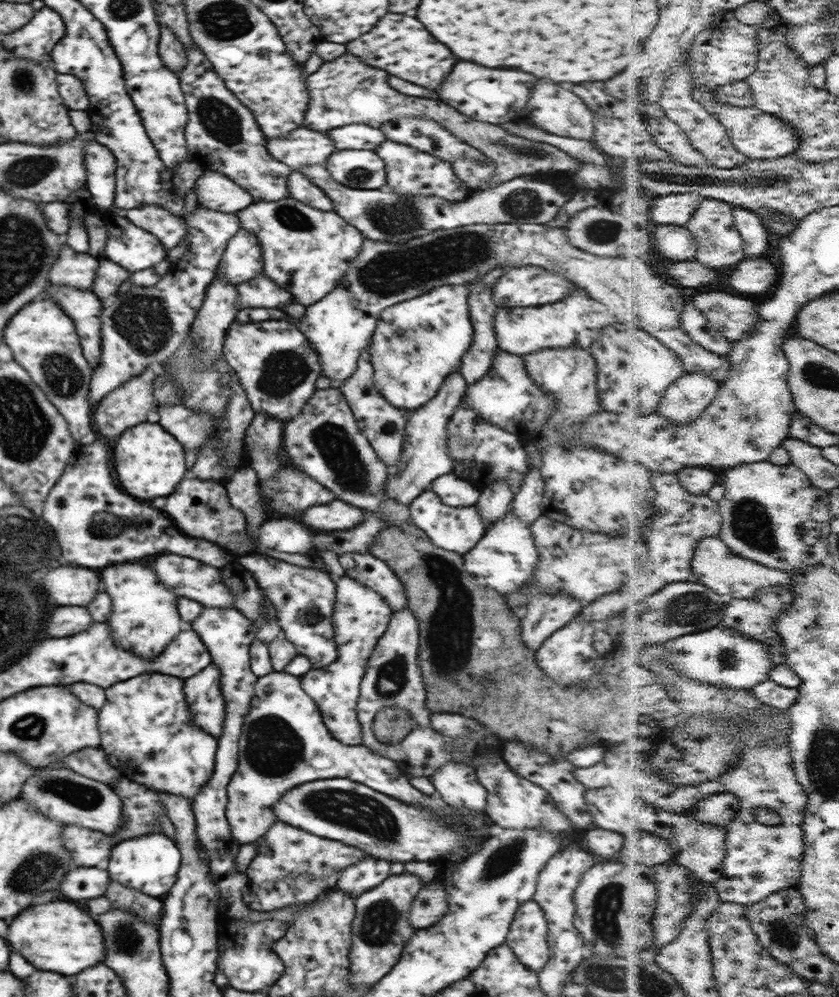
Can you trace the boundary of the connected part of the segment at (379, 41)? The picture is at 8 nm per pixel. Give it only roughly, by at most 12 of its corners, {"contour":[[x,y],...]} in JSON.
{"contour":[[386,14],[345,45],[434,92],[456,64],[416,18]]}

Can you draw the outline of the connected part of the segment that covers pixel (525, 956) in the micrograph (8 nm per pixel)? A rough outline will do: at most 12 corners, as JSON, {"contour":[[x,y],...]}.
{"contour":[[537,902],[518,907],[504,944],[539,972],[550,960],[549,924]]}

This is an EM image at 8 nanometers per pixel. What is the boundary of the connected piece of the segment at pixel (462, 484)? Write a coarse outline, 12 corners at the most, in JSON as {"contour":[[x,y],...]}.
{"contour":[[451,472],[428,490],[450,507],[472,506],[480,489]]}

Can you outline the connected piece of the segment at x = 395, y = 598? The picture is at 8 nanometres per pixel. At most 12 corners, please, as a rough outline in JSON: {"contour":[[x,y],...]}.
{"contour":[[370,552],[339,555],[344,576],[374,589],[393,613],[409,607],[402,581]]}

